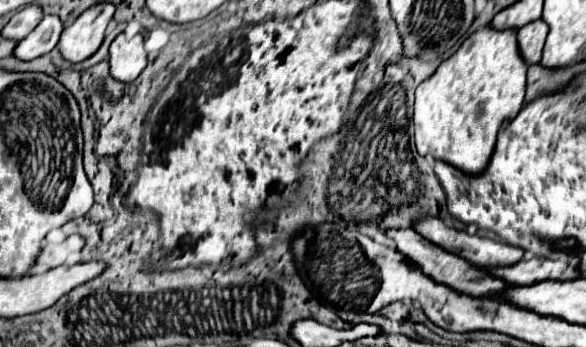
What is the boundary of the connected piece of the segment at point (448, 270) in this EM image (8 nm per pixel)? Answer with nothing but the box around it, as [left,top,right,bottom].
[386,230,512,296]

